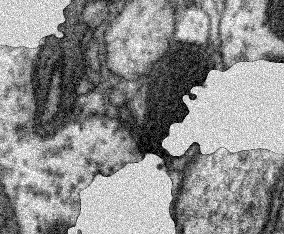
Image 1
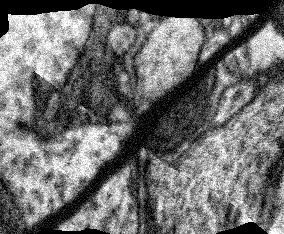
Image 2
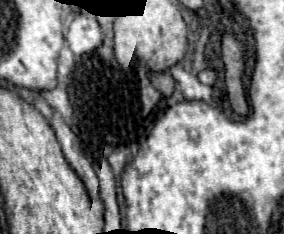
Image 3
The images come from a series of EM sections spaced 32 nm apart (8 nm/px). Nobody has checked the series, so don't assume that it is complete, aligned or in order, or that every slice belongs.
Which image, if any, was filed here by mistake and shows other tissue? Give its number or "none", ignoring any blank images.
none

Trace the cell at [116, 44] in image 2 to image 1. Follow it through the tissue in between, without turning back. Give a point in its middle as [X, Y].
[94, 12]

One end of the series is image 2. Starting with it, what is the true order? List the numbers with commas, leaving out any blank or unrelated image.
2, 1, 3

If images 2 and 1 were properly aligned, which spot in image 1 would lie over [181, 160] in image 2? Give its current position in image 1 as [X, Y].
[187, 166]

